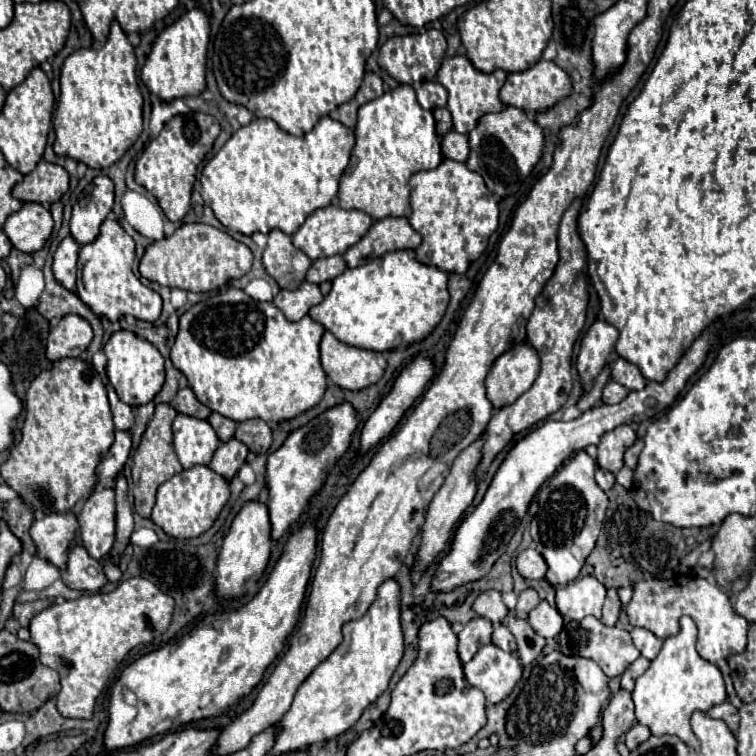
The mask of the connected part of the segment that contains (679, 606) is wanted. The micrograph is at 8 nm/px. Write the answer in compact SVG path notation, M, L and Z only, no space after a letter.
M675 578L675 580L641 580L633 584L633 598L627 606L627 616L631 626L641 626L651 630L661 640L679 632L679 618L691 616L699 628L697 652L709 662L729 658L747 648L749 622L739 616L729 600L729 596L713 582L705 578Z

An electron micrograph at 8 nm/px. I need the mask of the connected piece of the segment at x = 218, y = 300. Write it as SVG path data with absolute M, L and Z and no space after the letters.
M229 286L227 290L193 304L179 318L179 334L171 348L171 362L187 376L197 400L213 412L235 422L249 418L281 422L313 408L325 394L327 376L319 362L319 342L323 332L325 328L311 320L311 316L289 322L273 302L253 300L243 290Z

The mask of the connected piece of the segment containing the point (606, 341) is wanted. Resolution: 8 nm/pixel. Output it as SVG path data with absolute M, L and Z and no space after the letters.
M605 320L593 322L591 328L585 332L581 340L581 350L577 356L577 370L581 374L583 390L591 388L601 368L609 362L615 350L617 338L619 338L619 330Z

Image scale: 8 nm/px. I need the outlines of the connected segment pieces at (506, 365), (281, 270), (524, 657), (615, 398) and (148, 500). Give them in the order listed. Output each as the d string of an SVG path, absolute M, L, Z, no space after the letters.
M527 340L511 346L503 352L489 376L487 376L487 398L495 408L513 404L523 392L527 392L539 374L539 356Z
M271 230L269 242L263 250L263 266L281 288L293 288L287 276L293 276L295 282L303 282L311 266L311 258L293 246L289 234Z
M513 608L509 610L509 614L504 618L503 624L513 632L513 636L517 640L523 667L533 663L533 660L541 654L541 650L545 646L545 638L535 634L533 628L525 620L519 620L519 616L515 616Z
M611 380L611 382L607 382L601 400L603 400L605 404L619 404L627 394L629 394L627 388L623 388L619 382L613 382L613 380Z
M157 404L155 406L155 414L153 418L149 420L147 424L147 430L141 438L141 444L139 448L135 450L133 454L133 496L135 496L135 510L137 514L141 514L143 518L149 518L151 516L151 510L153 510L153 504L155 504L155 492L157 488L169 480L171 476L179 474L183 470L183 466L179 464L177 456L175 456L175 450L173 450L173 434L171 434L171 424L175 420L177 412L173 406L169 404Z

